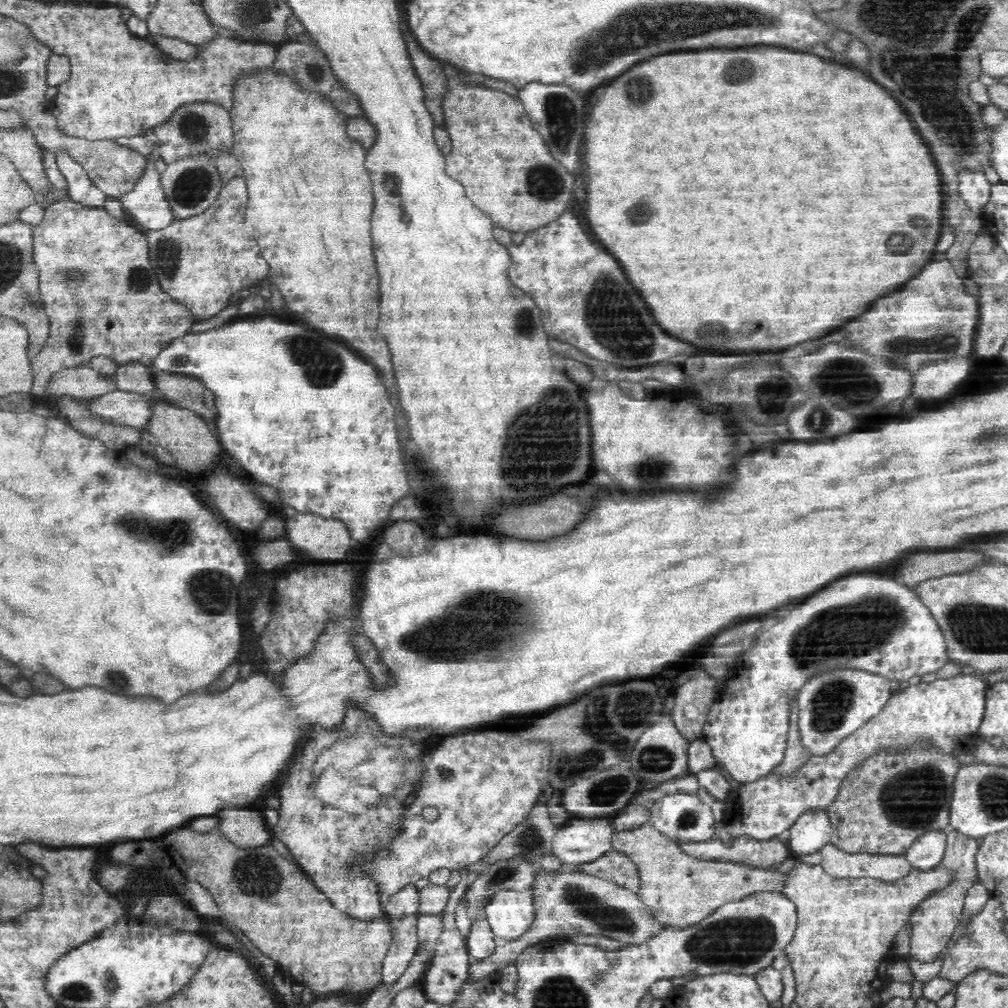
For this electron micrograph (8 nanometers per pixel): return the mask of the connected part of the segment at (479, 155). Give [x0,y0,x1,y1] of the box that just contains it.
[443,76,574,233]

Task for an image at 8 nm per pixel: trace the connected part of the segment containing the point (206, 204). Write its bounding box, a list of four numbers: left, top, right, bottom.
[161,152,223,220]

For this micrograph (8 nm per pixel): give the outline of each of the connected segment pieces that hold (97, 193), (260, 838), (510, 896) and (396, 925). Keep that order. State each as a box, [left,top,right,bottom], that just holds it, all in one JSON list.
[[57,149,108,208],[218,810,274,848],[485,890,535,944],[381,913,420,984]]

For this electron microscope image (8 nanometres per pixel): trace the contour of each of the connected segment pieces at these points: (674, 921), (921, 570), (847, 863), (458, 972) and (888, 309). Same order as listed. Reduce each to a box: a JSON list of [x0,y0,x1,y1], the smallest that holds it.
[[613,825,789,926],[894,550,994,591],[820,843,912,883],[421,870,472,1005],[848,259,980,373]]

